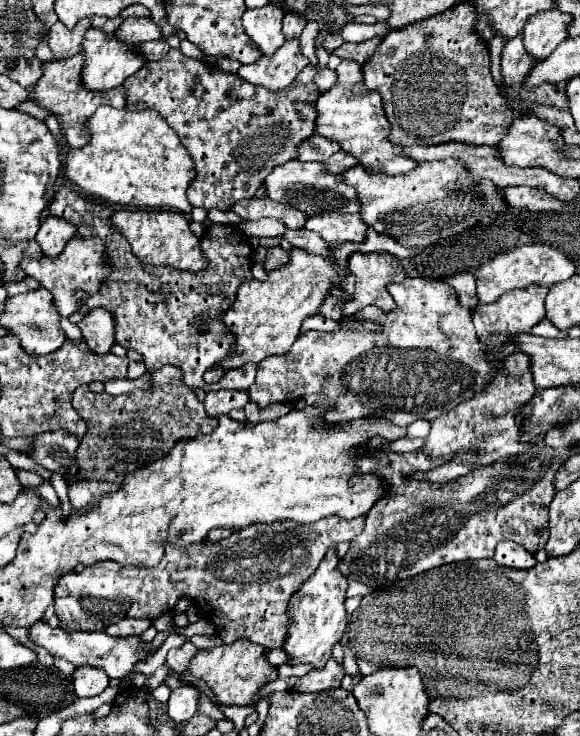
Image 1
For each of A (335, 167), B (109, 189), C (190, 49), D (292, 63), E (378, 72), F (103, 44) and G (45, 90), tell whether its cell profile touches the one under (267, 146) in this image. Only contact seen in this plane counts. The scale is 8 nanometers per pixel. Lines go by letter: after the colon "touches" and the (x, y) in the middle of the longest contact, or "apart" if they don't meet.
A: apart
B: touches (180, 143)
C: touches (190, 57)
D: touches (262, 85)
E: apart
F: touches (132, 74)
G: touches (124, 96)

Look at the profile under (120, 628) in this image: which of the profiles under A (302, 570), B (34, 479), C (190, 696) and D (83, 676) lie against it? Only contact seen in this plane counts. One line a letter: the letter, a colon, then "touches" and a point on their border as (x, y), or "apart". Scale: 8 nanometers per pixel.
A: touches (128, 617)
B: apart
C: apart
D: apart

